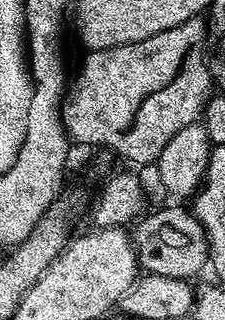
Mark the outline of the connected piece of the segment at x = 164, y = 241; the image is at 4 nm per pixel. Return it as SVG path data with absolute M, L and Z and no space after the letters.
M188 207L185 208L161 208L158 212L150 211L142 215L136 221L131 232L133 249L137 252L137 263L142 273L163 278L179 278L180 280L192 281L201 271L206 271L209 264L209 239L198 222L196 216Z

